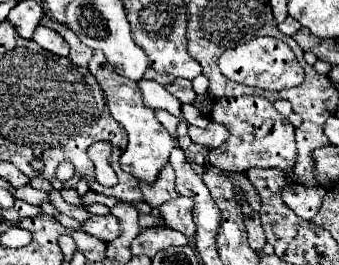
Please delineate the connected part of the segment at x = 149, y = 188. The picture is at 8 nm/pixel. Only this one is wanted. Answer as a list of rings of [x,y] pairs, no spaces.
[[[170,163],[162,169],[162,173],[158,175],[158,181],[154,181],[154,185],[140,185],[144,201],[150,207],[160,207],[162,203],[180,197],[180,193],[174,187],[174,169],[170,169]]]

